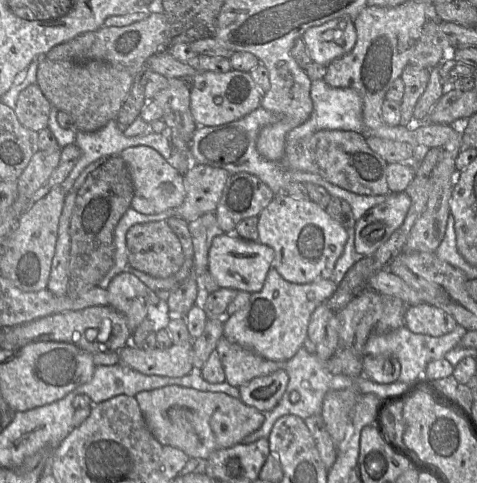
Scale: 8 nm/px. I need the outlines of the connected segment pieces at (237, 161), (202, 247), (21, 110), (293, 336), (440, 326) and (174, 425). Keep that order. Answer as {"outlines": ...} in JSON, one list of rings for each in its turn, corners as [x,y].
{"outlines":[[[[258,107],[246,116],[219,126],[197,126],[191,141],[192,163],[204,164],[222,168],[230,174],[247,172],[258,177],[275,195],[287,195],[285,186],[291,182],[311,182],[323,187],[332,197],[341,198],[351,206],[353,216],[358,221],[370,208],[384,202],[387,195],[360,195],[334,185],[318,174],[284,168],[280,161],[271,161],[259,154],[256,149],[256,140],[262,128],[279,120],[278,115]]],[[[209,212],[188,223],[194,248],[193,274],[195,278],[208,271],[208,255],[212,241],[224,233],[215,212]]],[[[35,83],[20,92],[14,112],[24,127],[39,132],[48,127],[51,106],[52,104]]],[[[271,266],[262,289],[251,293],[248,302],[237,312],[223,318],[223,336],[266,359],[286,362],[308,338],[308,324],[313,311],[325,303],[337,287],[331,278],[306,284],[292,283]]],[[[423,302],[408,305],[405,312],[405,325],[413,333],[437,337],[452,332],[458,323],[443,309]]],[[[167,385],[141,391],[134,397],[153,436],[161,444],[178,448],[190,458],[207,459],[214,451],[242,443],[265,419],[263,412],[223,392]]]]}

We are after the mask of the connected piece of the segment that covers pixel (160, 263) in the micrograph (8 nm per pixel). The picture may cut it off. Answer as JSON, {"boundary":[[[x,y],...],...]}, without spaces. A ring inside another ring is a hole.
{"boundary":[[[166,220],[133,225],[126,234],[128,267],[156,278],[167,278],[179,271],[184,263],[181,243]]]}

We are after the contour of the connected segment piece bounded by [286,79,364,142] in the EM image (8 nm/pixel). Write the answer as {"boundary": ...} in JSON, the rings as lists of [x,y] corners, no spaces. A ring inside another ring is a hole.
{"boundary":[[[324,79],[311,81],[310,96],[313,101],[313,111],[309,119],[288,132],[286,142],[293,142],[319,130],[346,130],[362,133],[364,129],[362,111],[363,100],[360,94],[352,88],[334,88]]]}

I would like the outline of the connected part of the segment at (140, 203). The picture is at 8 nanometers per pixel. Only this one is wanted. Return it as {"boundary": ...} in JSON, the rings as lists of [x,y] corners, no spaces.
{"boundary":[[[134,146],[123,150],[120,157],[125,161],[134,186],[131,208],[145,215],[159,214],[179,207],[186,196],[184,175],[181,175],[155,149],[148,146]]]}

